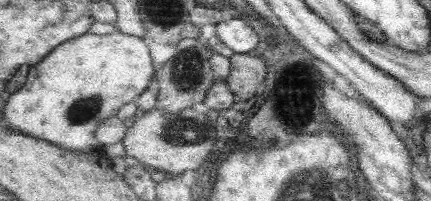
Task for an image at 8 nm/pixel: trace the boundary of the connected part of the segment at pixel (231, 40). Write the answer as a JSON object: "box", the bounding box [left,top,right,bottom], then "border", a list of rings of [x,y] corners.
{"box":[217,18,259,54],"border":[[[225,18],[223,22],[219,22],[217,36],[235,54],[249,54],[259,44],[259,34],[255,32],[255,28],[239,18],[233,18],[233,20]]]}

